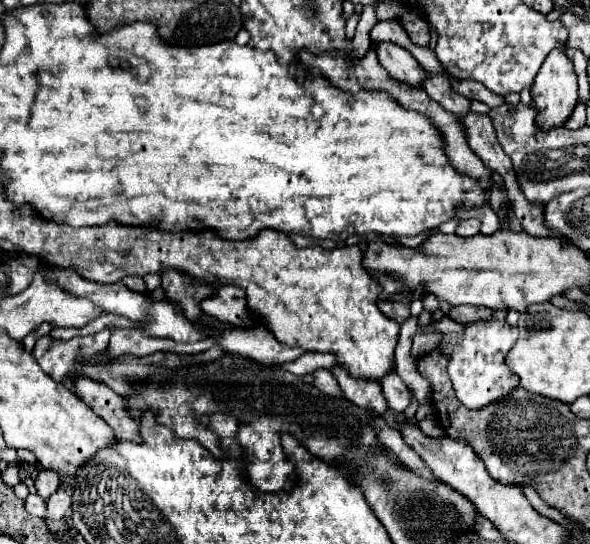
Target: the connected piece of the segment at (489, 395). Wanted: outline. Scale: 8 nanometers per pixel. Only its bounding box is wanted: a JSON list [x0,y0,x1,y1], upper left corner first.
[441,321,519,409]

